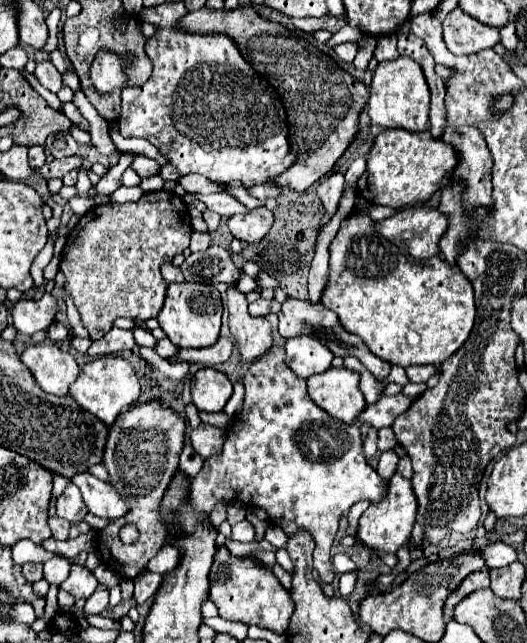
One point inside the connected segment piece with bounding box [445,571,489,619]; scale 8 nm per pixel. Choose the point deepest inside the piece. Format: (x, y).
(480, 580)

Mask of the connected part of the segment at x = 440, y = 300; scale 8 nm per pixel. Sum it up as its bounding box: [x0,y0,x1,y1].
[321,209,475,367]

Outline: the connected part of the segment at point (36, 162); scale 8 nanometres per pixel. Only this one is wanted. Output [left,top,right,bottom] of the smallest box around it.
[29,145,45,169]

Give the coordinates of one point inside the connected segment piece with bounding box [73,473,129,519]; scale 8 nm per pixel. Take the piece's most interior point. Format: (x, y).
(102, 500)

